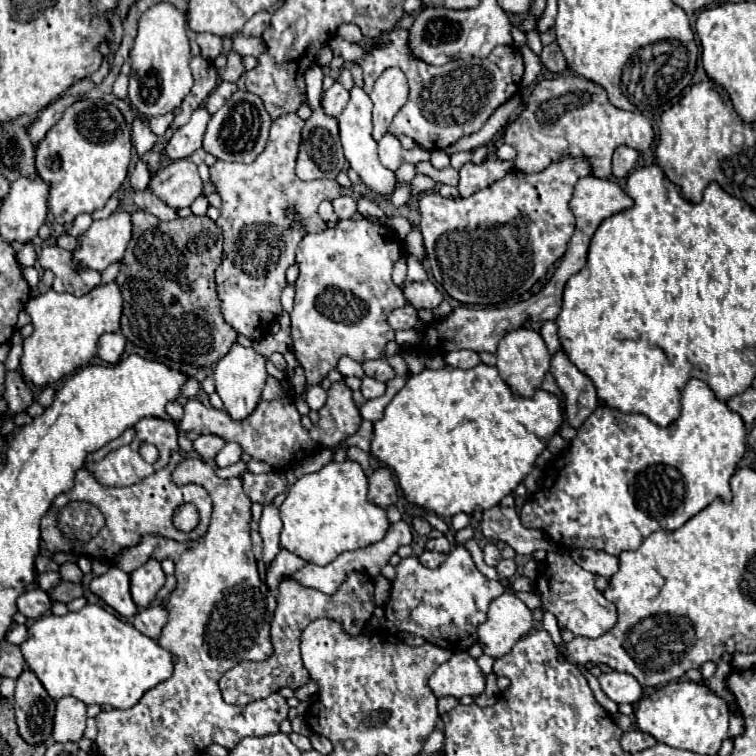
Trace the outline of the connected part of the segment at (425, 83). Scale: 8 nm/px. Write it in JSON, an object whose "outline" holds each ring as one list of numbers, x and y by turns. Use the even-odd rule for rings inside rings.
{"outline":[[393,29,375,39,359,65,363,69,365,93,373,91,373,83,389,67,399,67,407,75,409,99,407,105,403,105,395,115,389,133,403,133,411,137,419,147,429,151,447,149,461,137,479,131,491,113,517,93,523,77,521,53,511,45,495,47,485,59,453,59,443,67,433,67,411,57,405,29]]}

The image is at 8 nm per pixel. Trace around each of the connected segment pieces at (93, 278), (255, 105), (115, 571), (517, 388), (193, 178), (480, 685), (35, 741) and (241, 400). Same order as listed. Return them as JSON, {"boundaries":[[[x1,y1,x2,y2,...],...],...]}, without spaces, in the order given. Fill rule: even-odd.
{"boundaries":[[[57,245,43,247,37,261,43,269,51,269,55,273,53,289,57,293,85,295,101,283,101,273,79,269,77,263,71,259,71,253]],[[237,91,231,95,227,105,223,105,211,117,205,137,203,137,203,149,221,161,235,161,235,163,249,165,265,149,265,143,269,137,269,127,271,127,271,117,265,111,263,101,253,93]],[[111,567,105,575,95,577,89,583,89,589,93,595,113,607,121,617,131,617,137,613,137,607,129,593,129,575,119,567]],[[517,329,507,333,497,347,497,371,501,379,511,387,513,395,519,397,533,397,537,389,541,389,543,377,549,371,551,355,541,339,541,335,533,329]],[[179,159,159,169,149,179,149,189,173,209,189,207,203,195,203,181,199,179,197,165,189,159]],[[467,651,453,653,453,657,447,663,439,665,431,675,429,689,435,697,475,697,485,689,485,675]],[[27,667,15,687,15,721,21,739,29,745,41,745,53,733,55,701]],[[235,343,235,345,231,347,231,351,215,365,215,371,213,371,215,389,217,389,223,405,225,405,227,415,229,415,233,421,247,419,247,417,255,411,257,403,261,401,261,391,263,391,265,379,267,379,265,357,257,355,253,349,241,347,239,343]]]}

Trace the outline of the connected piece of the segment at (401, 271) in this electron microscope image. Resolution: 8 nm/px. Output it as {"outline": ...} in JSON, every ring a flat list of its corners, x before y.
{"outline":[[401,255,399,263,393,267,393,283,403,287,405,279,407,279,407,265,405,265,405,255]]}

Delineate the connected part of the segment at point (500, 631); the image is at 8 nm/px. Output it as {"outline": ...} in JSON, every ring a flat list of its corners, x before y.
{"outline":[[505,591,491,601,487,621,477,627,479,645,483,653,499,659,511,651,511,647,525,637,533,627,533,617,527,605,513,593]]}

